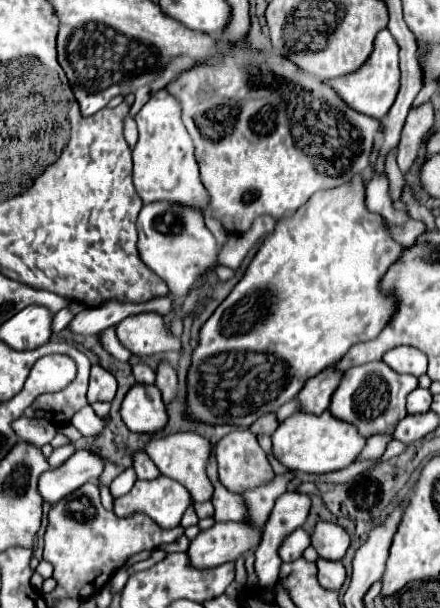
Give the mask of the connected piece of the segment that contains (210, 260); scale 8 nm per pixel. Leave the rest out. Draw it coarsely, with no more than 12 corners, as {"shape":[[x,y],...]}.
{"shape":[[144,204],[142,262],[184,298],[218,266],[198,210]]}

